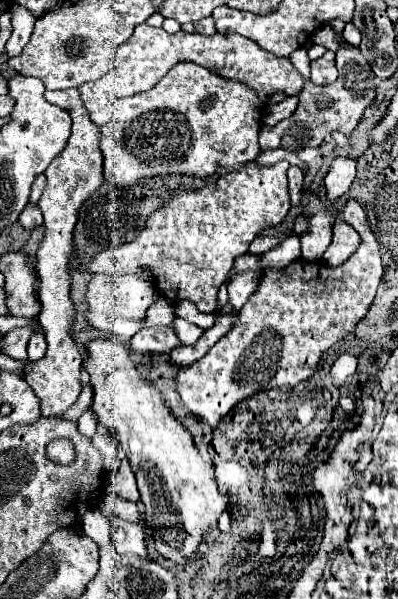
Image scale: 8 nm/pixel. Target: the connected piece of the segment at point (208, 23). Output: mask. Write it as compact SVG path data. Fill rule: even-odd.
M202 18L202 20L194 22L194 24L182 24L182 30L184 30L184 32L204 34L204 36L210 36L210 34L214 34L214 32L216 32L212 18Z

